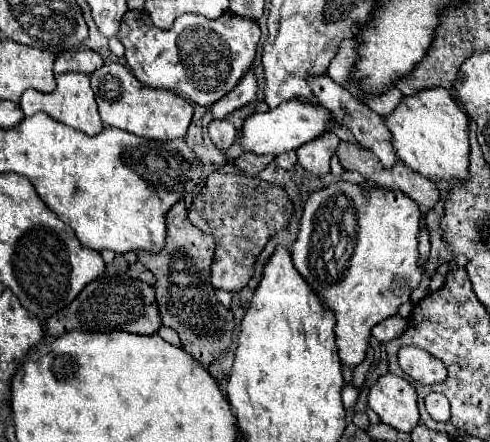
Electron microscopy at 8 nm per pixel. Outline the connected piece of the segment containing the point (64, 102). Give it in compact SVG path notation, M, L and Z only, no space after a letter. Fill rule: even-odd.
M61 73L61 75L57 75L57 89L53 93L39 93L35 89L27 89L21 95L19 107L25 113L25 117L31 117L31 115L43 111L49 117L53 117L55 121L65 123L65 125L69 125L85 135L97 135L103 131L103 121L97 113L95 95L93 95L93 89L89 85L89 75L85 75L85 73Z

